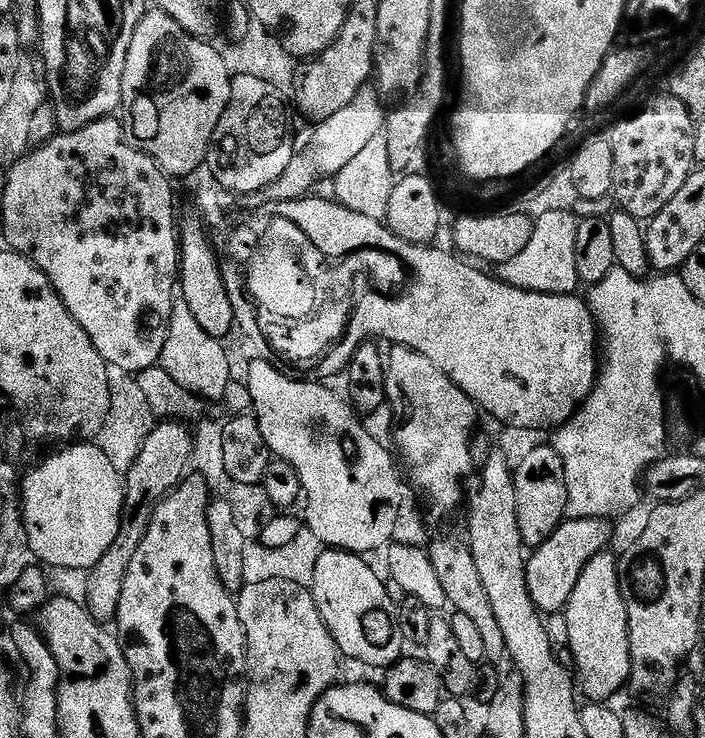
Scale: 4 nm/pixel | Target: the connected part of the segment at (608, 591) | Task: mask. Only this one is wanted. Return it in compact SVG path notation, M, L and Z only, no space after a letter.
M608 550L599 552L586 570L582 570L566 607L570 647L576 663L574 680L588 702L611 701L615 692L625 691L632 673L628 611L624 605L624 589L620 587L622 572L618 560L616 564L610 553Z

